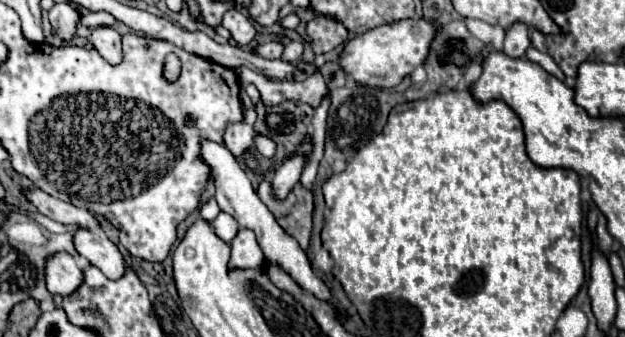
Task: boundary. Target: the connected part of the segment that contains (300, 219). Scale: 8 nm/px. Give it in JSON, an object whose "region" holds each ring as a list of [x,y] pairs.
{"region":[[[265,180],[259,186],[257,194],[275,214],[281,228],[287,230],[287,234],[291,234],[303,250],[307,250],[311,236],[311,214],[313,214],[311,192],[301,186],[295,186],[295,190],[291,190],[291,194],[285,200],[275,200],[271,196],[271,184]]]}

